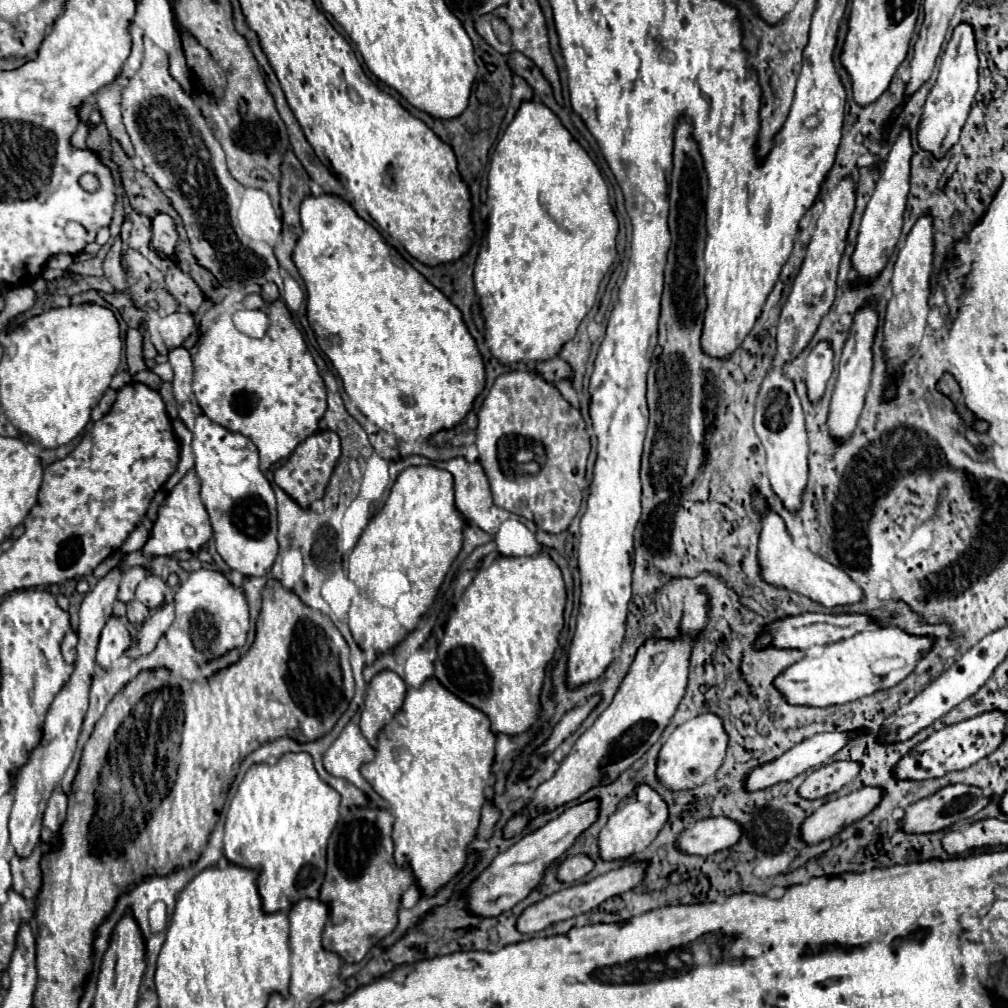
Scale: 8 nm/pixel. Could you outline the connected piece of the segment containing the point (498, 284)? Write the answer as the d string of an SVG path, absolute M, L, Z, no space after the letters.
M532 100L532 102L524 102L520 106L512 124L506 128L502 140L496 144L496 150L490 160L486 194L488 194L486 204L490 206L490 214L487 219L488 228L481 240L476 266L474 266L474 288L480 298L480 308L482 308L482 316L484 316L486 346L490 348L492 356L504 366L512 366L518 362L524 362L524 364L526 362L546 362L546 360L558 356L562 346L574 338L578 324L582 322L582 318L588 314L588 310L596 302L596 294L598 294L604 274L608 272L608 268L612 266L612 262L616 258L618 220L610 208L608 186L603 175L600 174L600 170L596 168L596 164L590 160L590 156L584 152L584 148L570 136L570 132L562 126L558 116L550 108L544 108L544 104L536 104L536 100Z

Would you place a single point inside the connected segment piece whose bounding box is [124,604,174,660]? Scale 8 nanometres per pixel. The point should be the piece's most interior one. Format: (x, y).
(153, 629)

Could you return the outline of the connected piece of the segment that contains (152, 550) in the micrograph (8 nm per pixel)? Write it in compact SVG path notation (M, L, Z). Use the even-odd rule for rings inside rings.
M190 470L176 486L174 490L168 494L168 498L164 500L164 504L158 510L158 520L154 522L152 534L146 542L146 546L142 548L142 552L146 556L168 556L180 550L188 550L188 552L198 552L208 540L212 538L212 526L208 520L208 512L200 500L200 480L198 476Z

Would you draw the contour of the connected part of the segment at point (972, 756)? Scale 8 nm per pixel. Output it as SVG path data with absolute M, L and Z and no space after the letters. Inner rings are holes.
M986 712L982 716L944 726L942 730L930 734L924 742L916 744L906 756L898 760L892 774L898 780L928 780L928 778L940 778L946 772L952 770L964 770L976 760L992 754L1004 740L1004 728L1006 728L1006 716L1002 712Z

